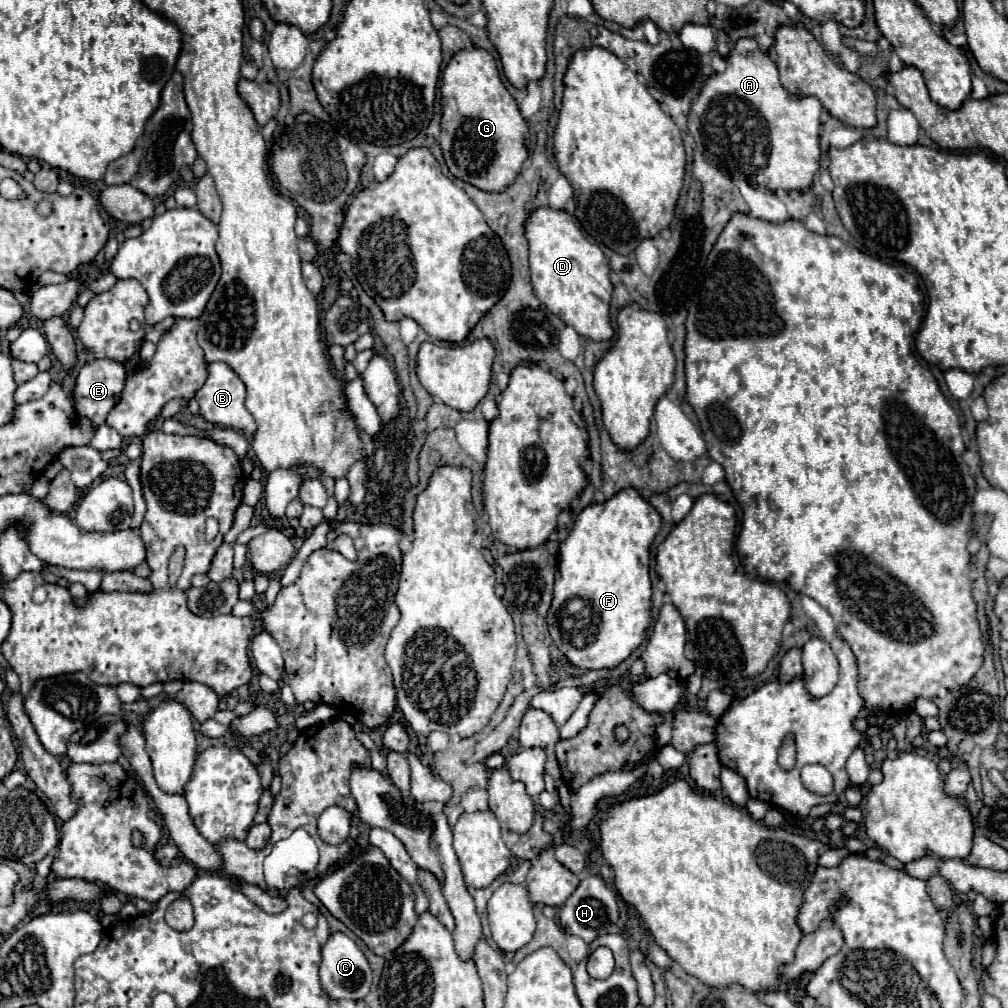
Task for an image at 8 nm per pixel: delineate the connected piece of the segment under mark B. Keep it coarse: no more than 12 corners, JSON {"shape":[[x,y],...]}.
{"shape":[[221,361],[209,363],[195,393],[199,415],[219,427],[255,433],[245,383]]}

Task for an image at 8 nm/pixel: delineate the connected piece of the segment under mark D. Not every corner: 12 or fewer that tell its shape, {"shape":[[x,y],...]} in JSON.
{"shape":[[567,211],[525,221],[531,285],[565,325],[613,335],[607,257]]}

